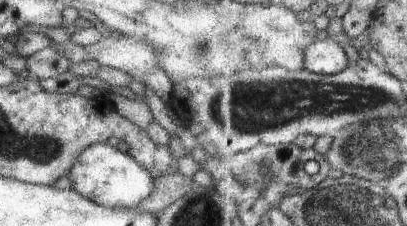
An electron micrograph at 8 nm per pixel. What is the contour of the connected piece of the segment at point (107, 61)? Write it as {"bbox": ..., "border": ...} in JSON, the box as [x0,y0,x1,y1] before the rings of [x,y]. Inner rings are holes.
{"bbox":[49,35,172,104],"border":[[[121,35],[117,39],[111,36],[107,38],[101,36],[101,38],[94,44],[85,46],[73,44],[71,41],[65,41],[57,44],[51,41],[49,46],[52,46],[58,53],[65,56],[66,60],[69,61],[70,64],[72,62],[75,64],[77,62],[95,60],[95,62],[97,62],[101,67],[109,67],[111,69],[119,69],[120,71],[126,72],[132,80],[141,82],[147,89],[153,91],[165,104],[169,100],[169,95],[172,95],[172,82],[168,79],[165,72],[159,68],[153,51],[144,42],[133,40]]]}

